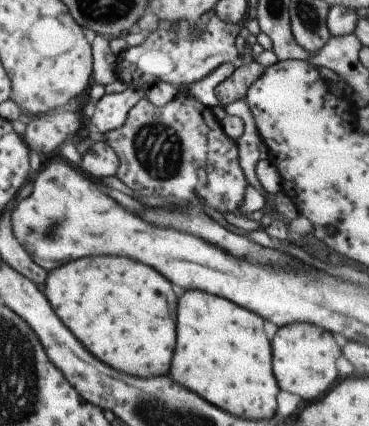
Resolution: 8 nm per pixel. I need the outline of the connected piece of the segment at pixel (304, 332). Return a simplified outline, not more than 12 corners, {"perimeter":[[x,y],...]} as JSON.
{"perimeter":[[286,324],[270,340],[278,388],[312,400],[336,380],[326,330]]}

